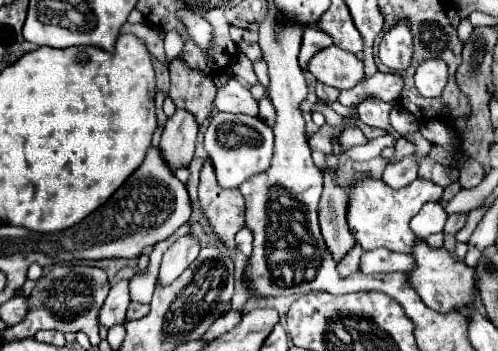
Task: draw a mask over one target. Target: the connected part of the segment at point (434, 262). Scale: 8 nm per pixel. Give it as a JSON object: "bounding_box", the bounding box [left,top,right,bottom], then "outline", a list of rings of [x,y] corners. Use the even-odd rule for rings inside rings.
{"bounding_box":[410,240,476,312],"outline":[[[422,240],[412,250],[416,258],[416,268],[410,274],[412,288],[420,294],[424,304],[436,312],[452,312],[460,308],[472,308],[474,304],[474,290],[476,290],[476,270],[458,262],[446,248],[430,248]]]}

